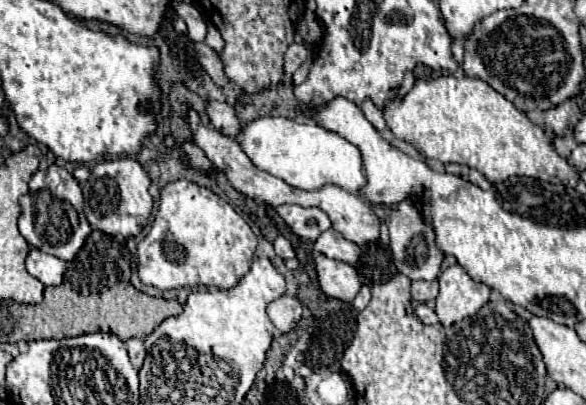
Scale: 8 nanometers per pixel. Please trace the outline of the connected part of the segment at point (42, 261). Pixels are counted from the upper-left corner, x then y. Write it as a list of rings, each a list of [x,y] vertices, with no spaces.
[[[31,247],[27,255],[27,271],[37,277],[43,285],[59,285],[65,273],[65,261],[59,257],[51,257],[41,249]]]

